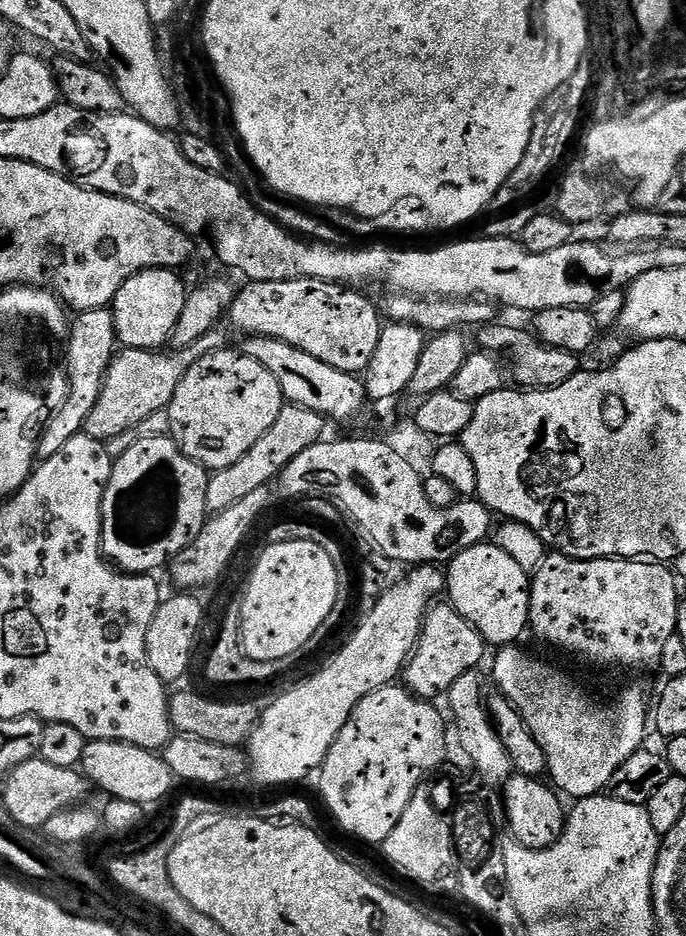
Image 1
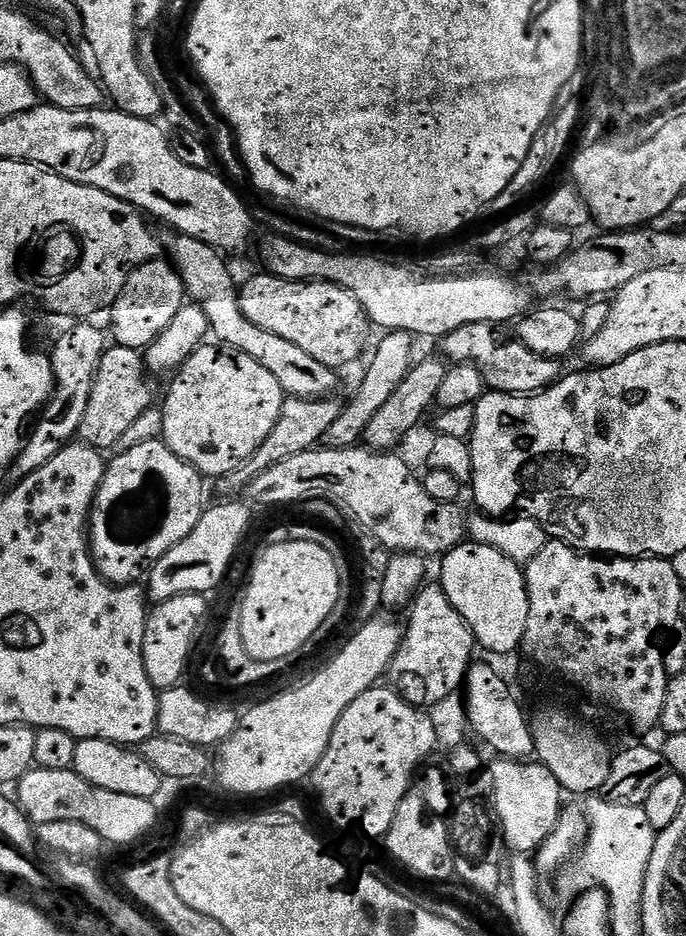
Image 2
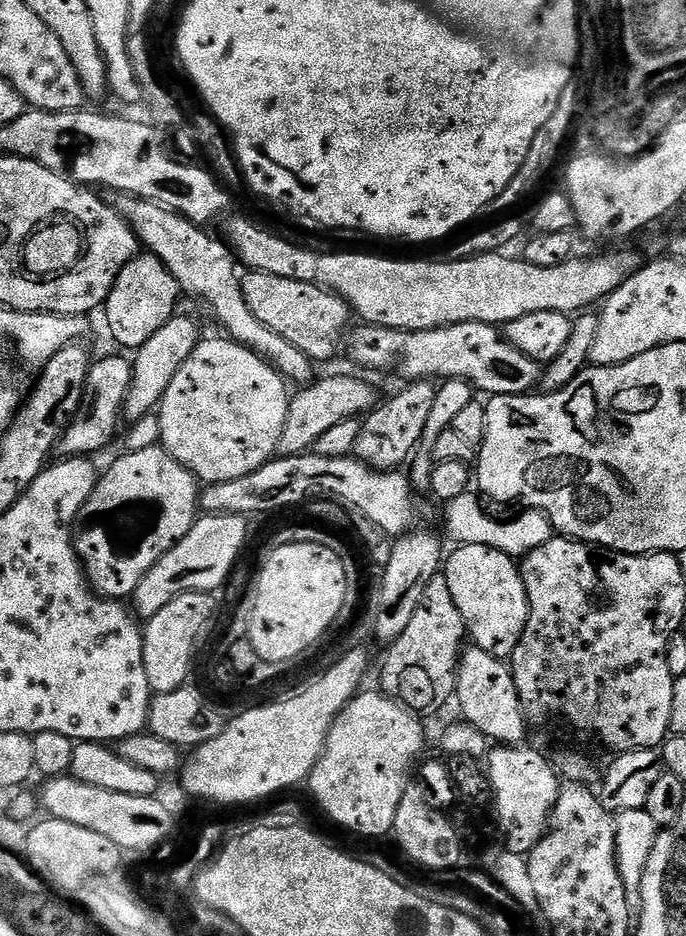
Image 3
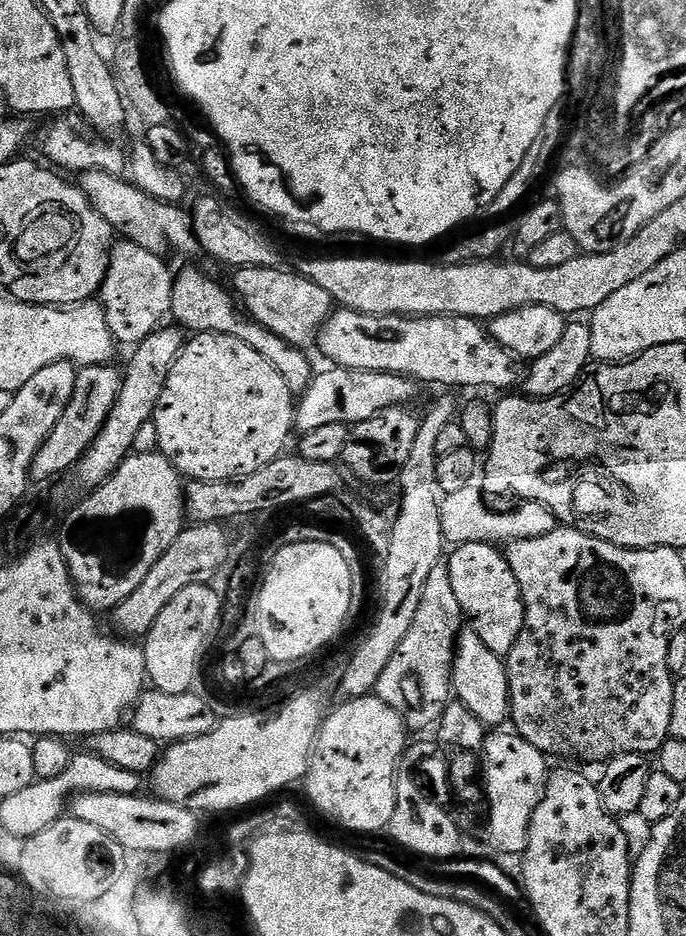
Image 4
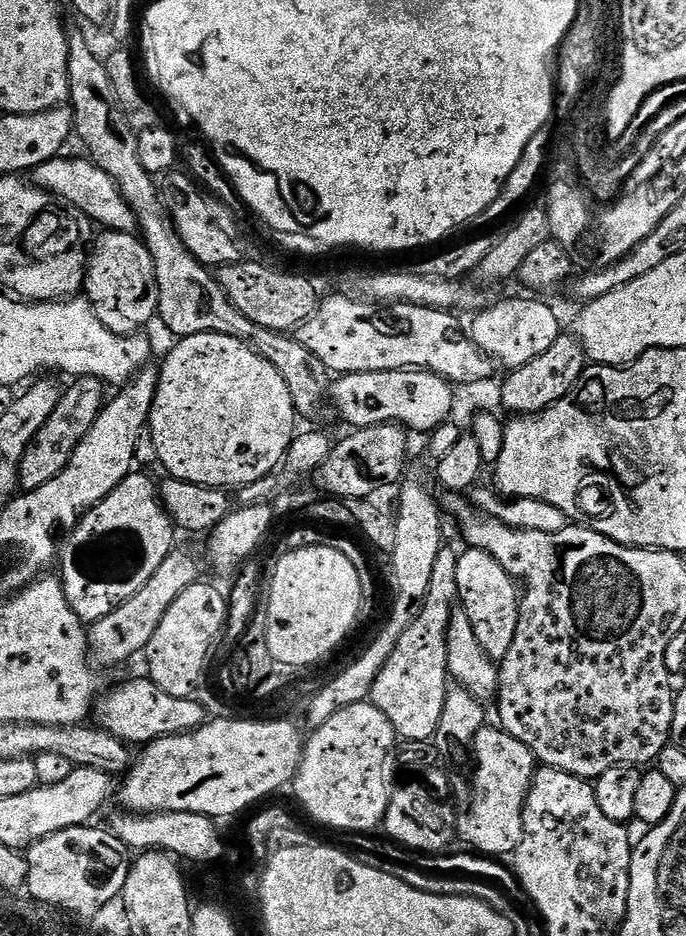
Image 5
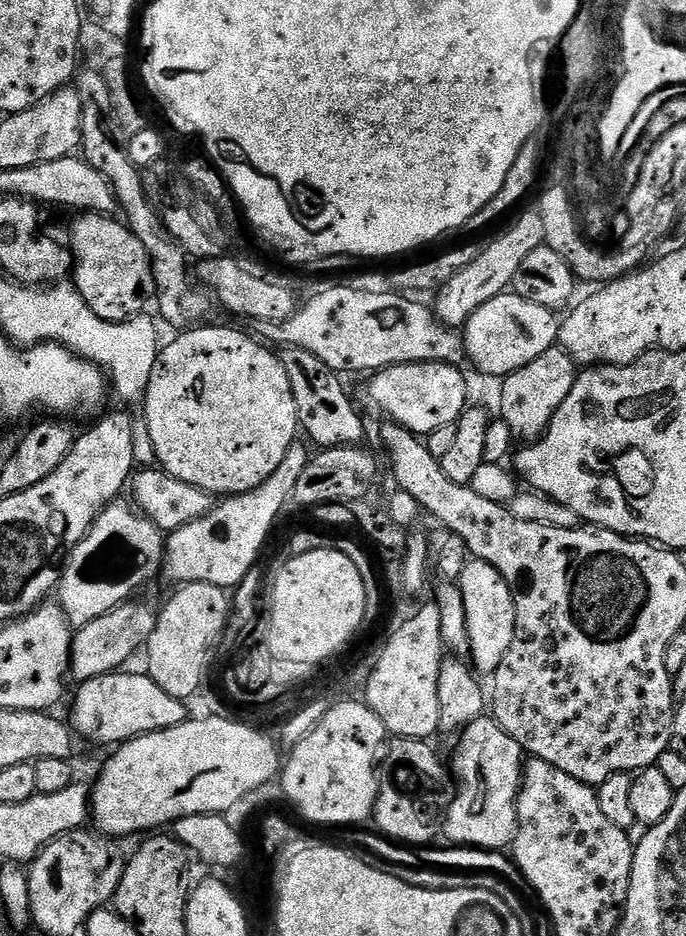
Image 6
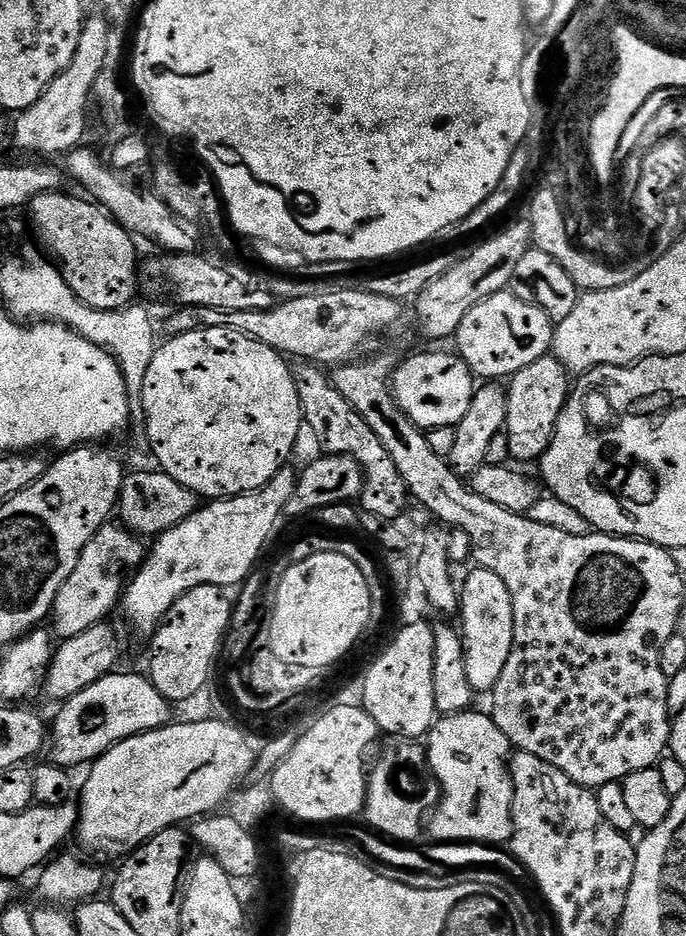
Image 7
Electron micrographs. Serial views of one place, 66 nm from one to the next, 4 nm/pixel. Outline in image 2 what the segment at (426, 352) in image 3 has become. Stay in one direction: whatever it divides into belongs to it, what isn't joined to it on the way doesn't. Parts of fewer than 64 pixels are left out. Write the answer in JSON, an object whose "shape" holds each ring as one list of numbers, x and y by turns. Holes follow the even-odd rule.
{"shape":[[486,322,458,326,458,330,442,338,445,352,443,355,452,364,473,364,480,371,485,385,491,391,505,392,511,396,530,396,537,392,544,392,561,379,560,360,534,354,534,350,530,350,530,346,526,346,519,338,507,340,496,332,499,332,497,325]]}

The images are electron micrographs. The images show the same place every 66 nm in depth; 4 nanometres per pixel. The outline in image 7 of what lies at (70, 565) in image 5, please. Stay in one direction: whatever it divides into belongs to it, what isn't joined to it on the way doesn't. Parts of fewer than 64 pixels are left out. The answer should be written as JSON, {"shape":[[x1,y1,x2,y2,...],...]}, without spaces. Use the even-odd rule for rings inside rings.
{"shape":[[109,522,90,538,90,542,82,550,78,558,78,566,74,566,74,574,62,582,62,590,58,590,58,598,54,598,54,606,50,613,50,628,60,640,69,640,82,630,90,630,90,626,105,623,109,619,112,607,121,603,124,590,128,581,140,571,146,555,146,544,135,532,129,532,127,528,116,522]]}

